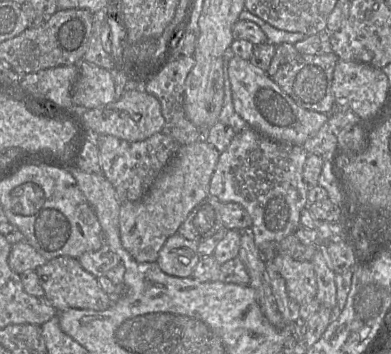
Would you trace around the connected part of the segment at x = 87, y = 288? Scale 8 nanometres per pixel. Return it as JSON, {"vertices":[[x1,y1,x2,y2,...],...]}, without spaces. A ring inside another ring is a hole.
{"vertices":[[58,256,48,260,37,268,39,283,44,290,45,299,58,311,68,309,90,309,104,311,110,307,109,296,100,287,98,278,84,270,78,259,69,256]]}

